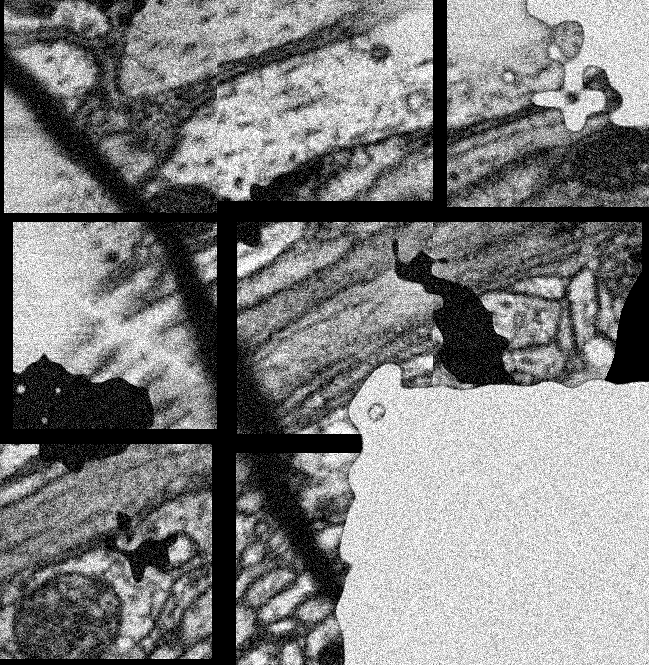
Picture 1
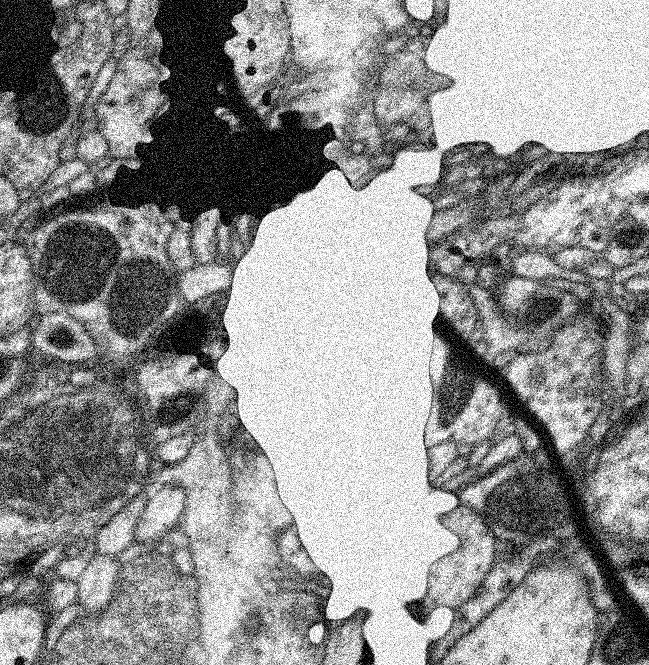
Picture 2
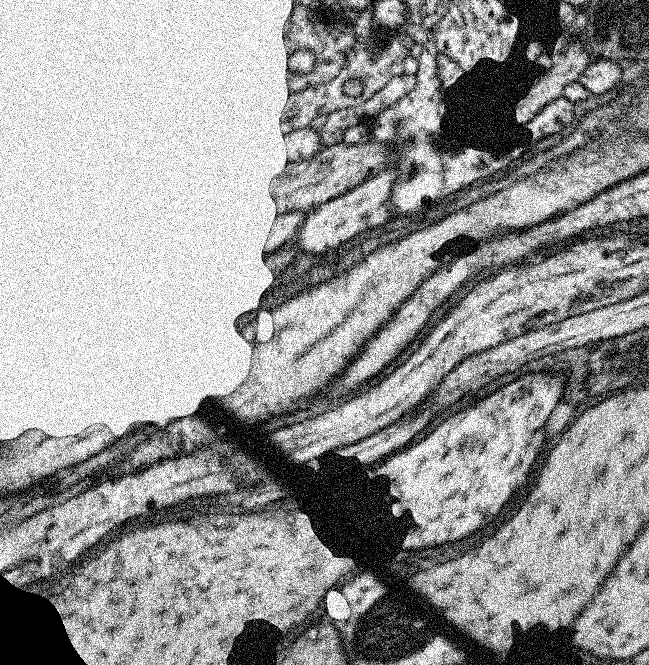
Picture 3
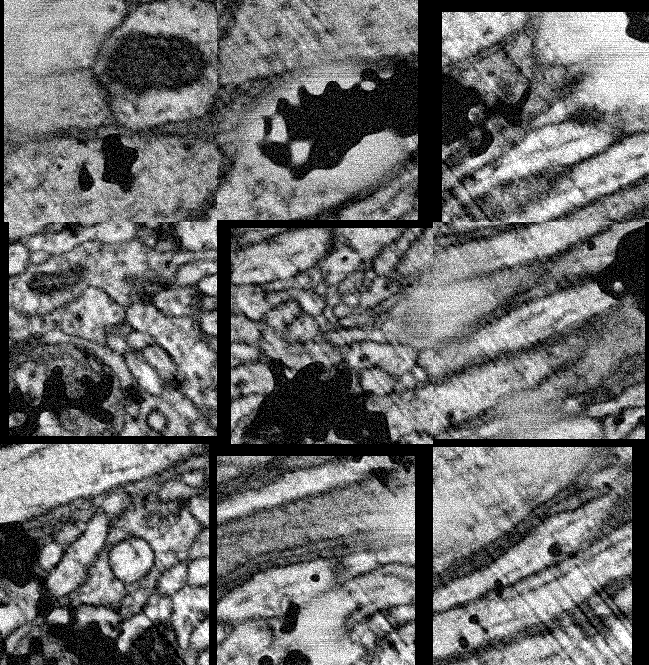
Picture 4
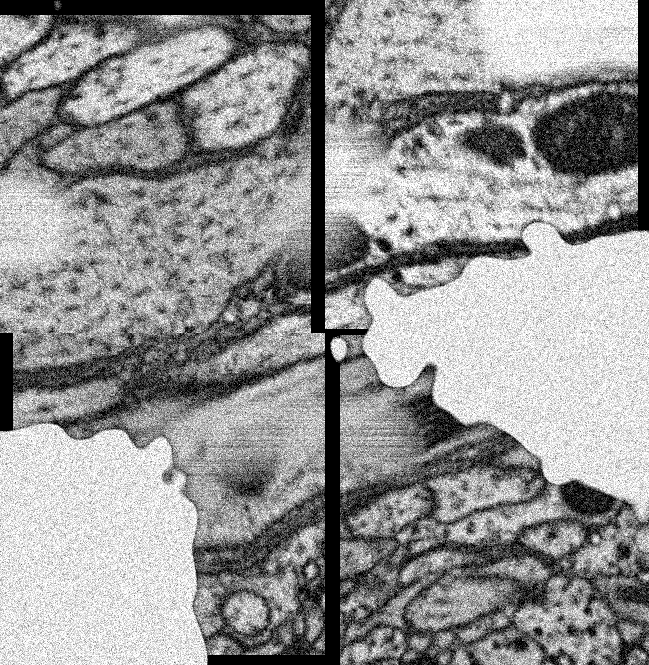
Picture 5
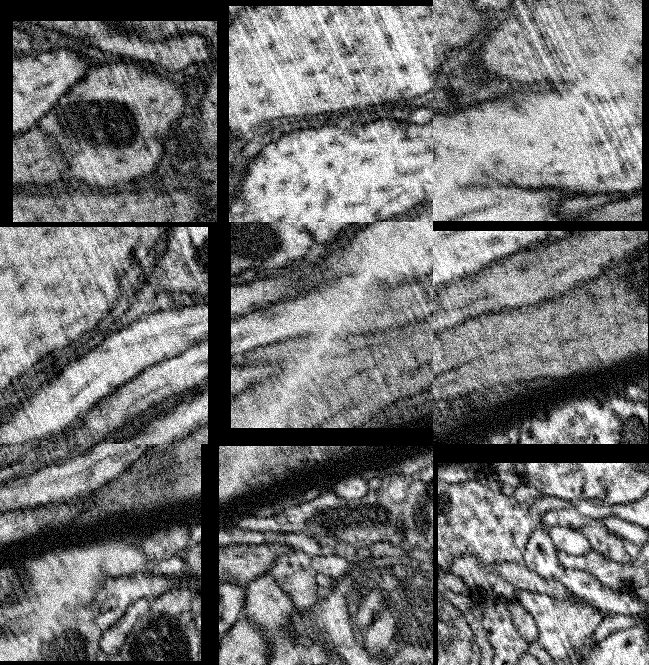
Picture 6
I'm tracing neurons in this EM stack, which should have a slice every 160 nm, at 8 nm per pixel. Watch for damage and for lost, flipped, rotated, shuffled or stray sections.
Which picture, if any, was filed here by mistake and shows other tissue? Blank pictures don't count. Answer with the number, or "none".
2

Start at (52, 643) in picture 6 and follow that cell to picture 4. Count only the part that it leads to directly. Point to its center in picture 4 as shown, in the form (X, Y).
(148, 652)

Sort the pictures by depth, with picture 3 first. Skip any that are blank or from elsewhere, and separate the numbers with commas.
3, 4, 6, 1, 5

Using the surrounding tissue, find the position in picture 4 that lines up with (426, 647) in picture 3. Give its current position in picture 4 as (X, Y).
(136, 40)

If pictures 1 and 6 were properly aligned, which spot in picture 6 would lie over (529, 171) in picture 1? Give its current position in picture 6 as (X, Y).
(593, 270)

